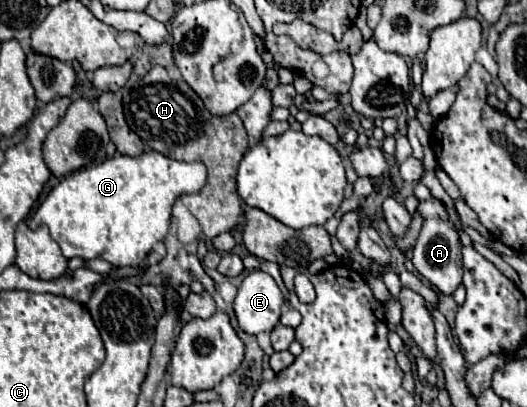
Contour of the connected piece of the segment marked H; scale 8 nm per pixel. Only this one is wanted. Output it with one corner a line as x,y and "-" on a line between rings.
153,67
145,77
137,79
129,91
123,93
123,111
125,111
127,125
131,125
131,129
141,137
141,141
145,143
147,149
159,151
159,153
163,153
171,159
177,159
177,161
203,161
207,165
207,183
205,183
205,187
199,193
183,195
181,201
191,211
191,215
199,221
201,231
209,239
213,239
221,233
233,231
237,227
237,219
245,213
243,207
241,207
241,199
237,195
235,175
237,175
239,161
243,159
245,151
249,149
247,133
245,133
243,121
239,119
239,115
237,113
229,113
225,117
211,115
207,111
207,107
203,105
201,97
187,85
187,81
183,81
181,77
177,77
177,79
169,77
169,73
163,67

